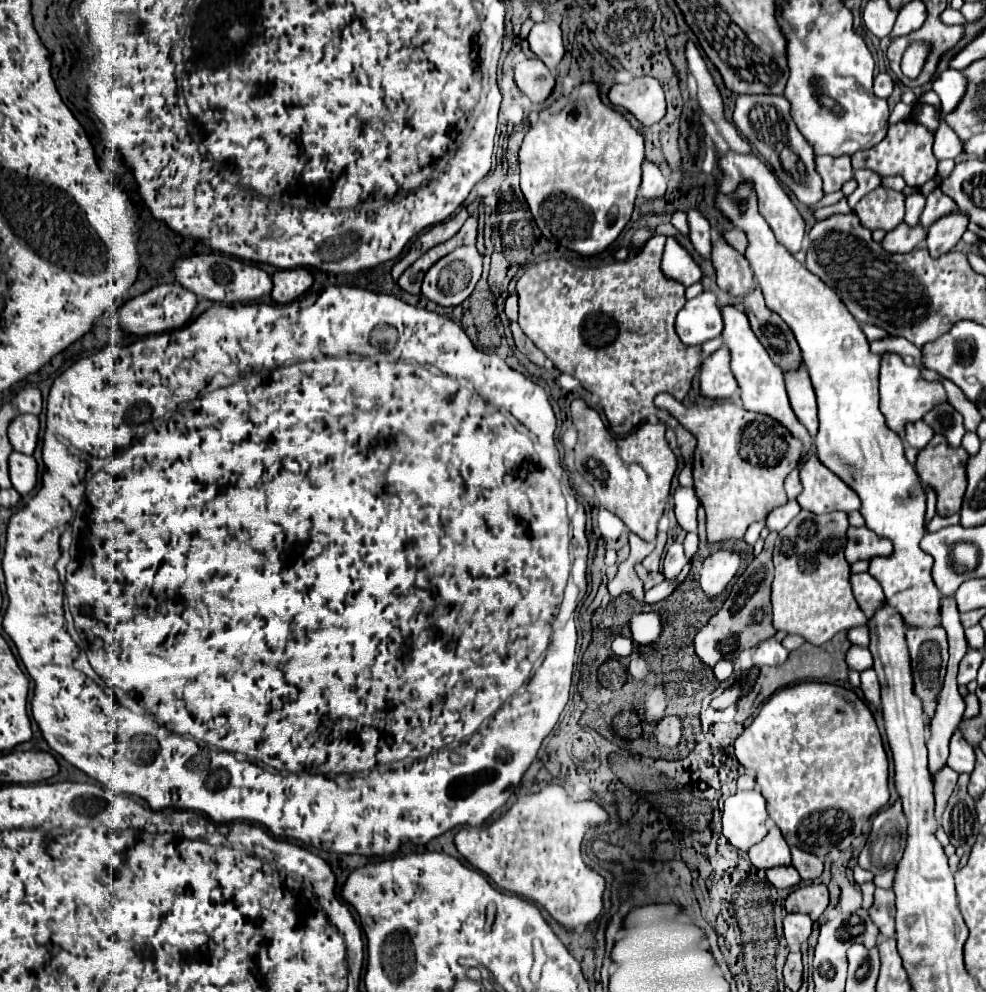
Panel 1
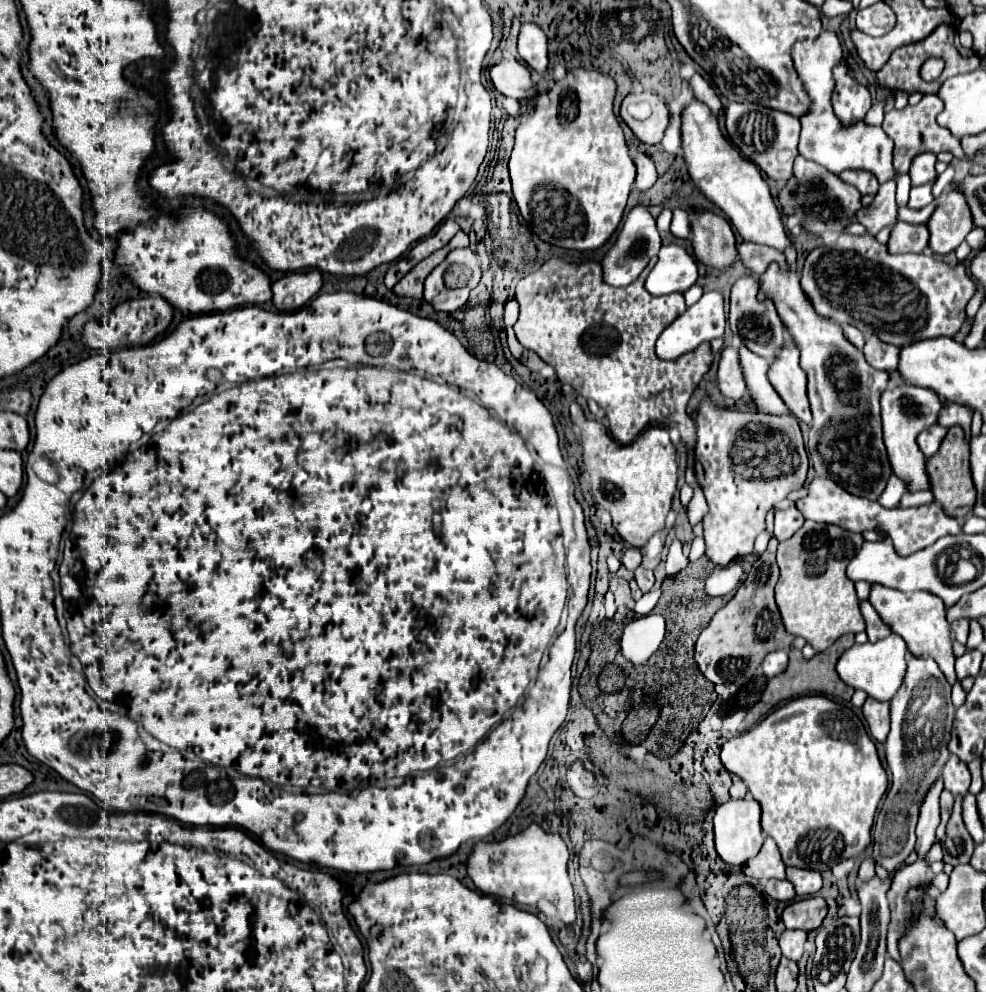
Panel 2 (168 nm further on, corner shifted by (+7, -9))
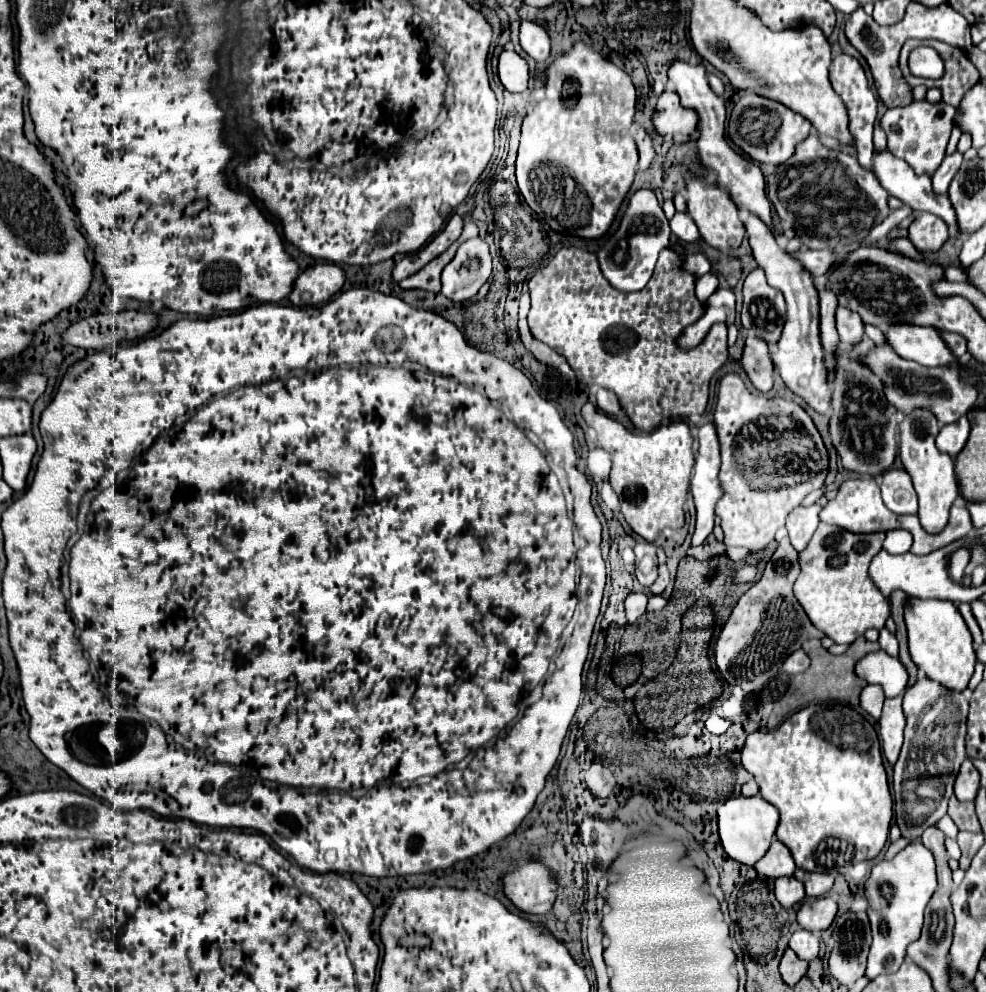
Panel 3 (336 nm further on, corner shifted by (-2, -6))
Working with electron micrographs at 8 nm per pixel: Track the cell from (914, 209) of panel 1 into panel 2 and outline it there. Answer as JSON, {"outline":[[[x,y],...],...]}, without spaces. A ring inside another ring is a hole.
{"outline":[[[933,179],[931,183],[913,187],[913,189],[911,189],[911,197],[909,197],[909,207],[911,207],[911,209],[921,209],[921,207],[929,205],[929,203],[935,199],[933,193],[931,193],[933,185],[935,185],[935,179]]]}

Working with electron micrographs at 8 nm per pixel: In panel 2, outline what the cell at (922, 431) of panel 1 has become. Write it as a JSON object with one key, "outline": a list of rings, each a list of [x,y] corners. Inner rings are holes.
{"outline":[[[935,425],[935,427],[929,427],[925,429],[919,437],[917,437],[917,443],[921,447],[921,451],[925,453],[925,457],[933,457],[937,451],[939,451],[939,445],[941,441],[945,439],[947,435],[947,427],[941,427],[941,425]]]}

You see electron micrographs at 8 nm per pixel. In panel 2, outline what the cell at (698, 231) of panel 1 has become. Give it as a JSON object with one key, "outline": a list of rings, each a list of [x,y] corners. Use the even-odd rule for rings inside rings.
{"outline":[[[673,209],[673,221],[671,221],[671,233],[677,239],[689,239],[691,229],[689,229],[689,215],[683,209]]]}

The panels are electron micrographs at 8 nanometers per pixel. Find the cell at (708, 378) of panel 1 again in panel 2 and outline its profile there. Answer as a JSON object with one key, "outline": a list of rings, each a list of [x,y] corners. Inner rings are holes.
{"outline":[[[725,347],[721,351],[721,361],[719,361],[719,379],[717,379],[717,387],[721,389],[721,393],[725,397],[733,397],[733,399],[741,399],[747,391],[745,387],[745,377],[741,371],[741,363],[739,363],[739,355],[735,347]]]}

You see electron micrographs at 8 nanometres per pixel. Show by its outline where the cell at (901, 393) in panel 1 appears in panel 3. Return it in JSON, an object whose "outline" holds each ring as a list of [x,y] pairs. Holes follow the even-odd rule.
{"outline":[[[918,408],[912,414],[906,414],[900,422],[900,458],[904,470],[912,476],[914,490],[918,494],[918,518],[926,532],[940,532],[946,526],[950,504],[960,496],[954,476],[954,462],[948,454],[936,450],[934,438],[940,426],[936,416],[930,410]]]}

